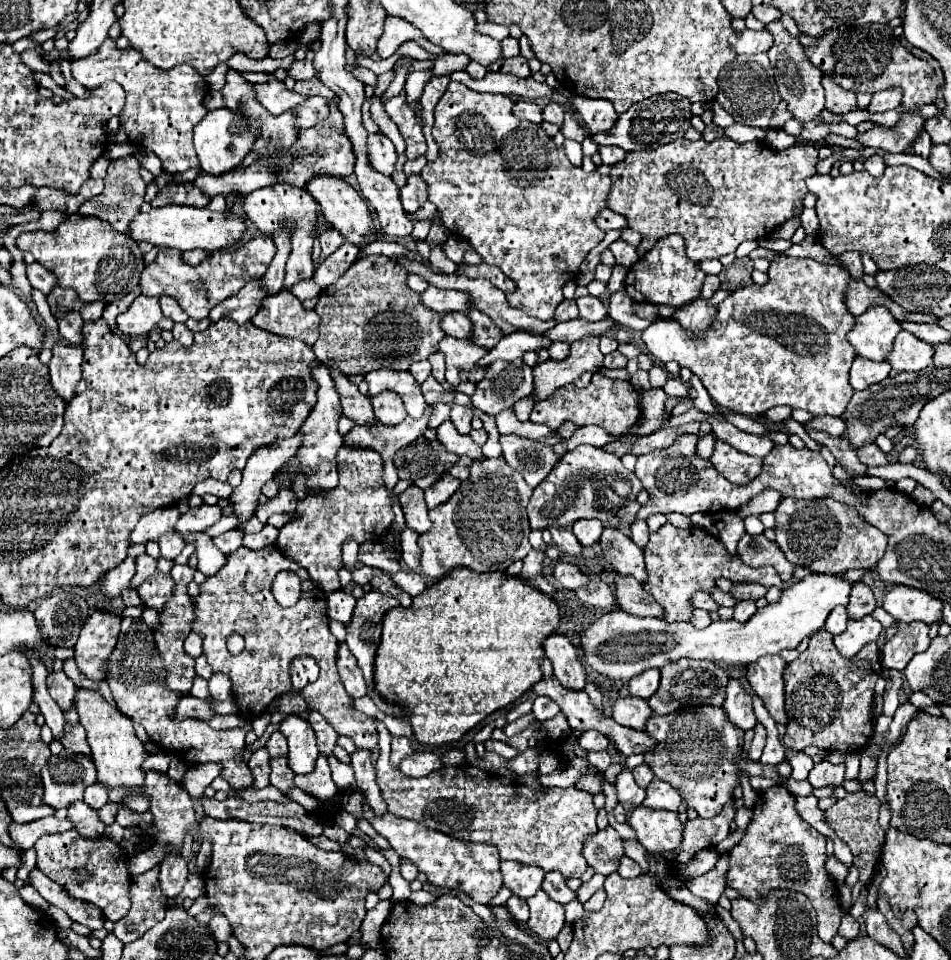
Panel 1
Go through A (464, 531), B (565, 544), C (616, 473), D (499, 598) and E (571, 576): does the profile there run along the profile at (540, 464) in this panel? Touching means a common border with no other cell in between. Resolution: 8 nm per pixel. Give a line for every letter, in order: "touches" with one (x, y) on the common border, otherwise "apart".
A: touches (517, 471)
B: apart
C: touches (548, 473)
D: apart
E: apart

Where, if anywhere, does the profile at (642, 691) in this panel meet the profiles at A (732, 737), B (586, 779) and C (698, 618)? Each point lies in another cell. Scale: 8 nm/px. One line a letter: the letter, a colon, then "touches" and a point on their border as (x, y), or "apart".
A: apart
B: apart
C: apart

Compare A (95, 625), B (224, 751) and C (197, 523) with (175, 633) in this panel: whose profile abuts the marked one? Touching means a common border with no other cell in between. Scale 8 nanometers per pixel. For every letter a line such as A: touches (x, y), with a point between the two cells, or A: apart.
A: apart
B: touches (163, 665)
C: apart

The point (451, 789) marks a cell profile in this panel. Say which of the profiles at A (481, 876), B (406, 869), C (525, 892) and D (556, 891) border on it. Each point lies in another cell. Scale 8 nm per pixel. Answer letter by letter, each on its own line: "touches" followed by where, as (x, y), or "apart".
A: touches (447, 833)
B: apart
C: touches (524, 864)
D: touches (558, 872)

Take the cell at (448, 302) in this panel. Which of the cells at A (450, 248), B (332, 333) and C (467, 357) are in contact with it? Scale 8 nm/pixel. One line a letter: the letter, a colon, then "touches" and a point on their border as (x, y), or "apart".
A: apart
B: touches (427, 306)
C: apart

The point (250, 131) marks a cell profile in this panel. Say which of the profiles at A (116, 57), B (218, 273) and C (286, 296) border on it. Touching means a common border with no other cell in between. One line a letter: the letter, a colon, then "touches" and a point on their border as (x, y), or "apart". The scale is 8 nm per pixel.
A: touches (193, 142)
B: apart
C: apart

